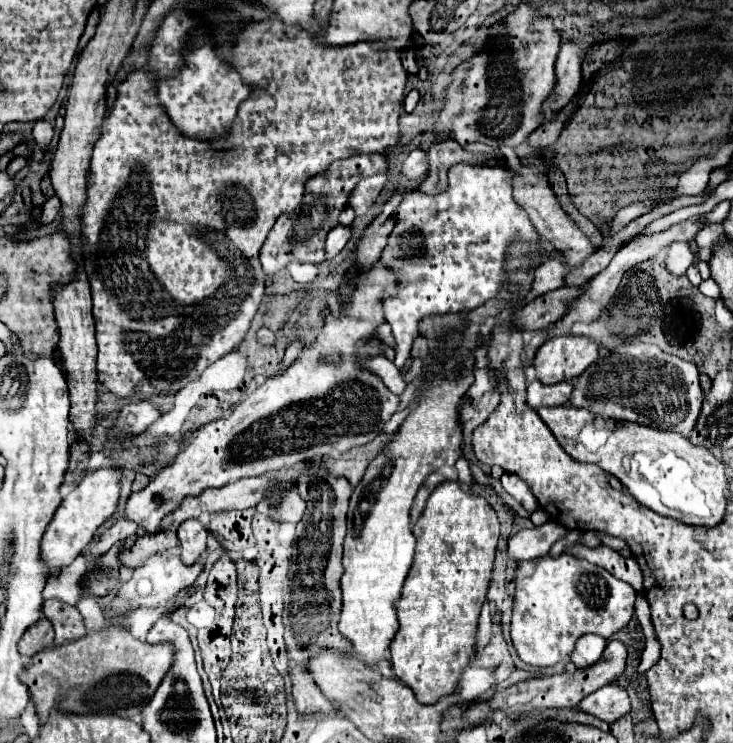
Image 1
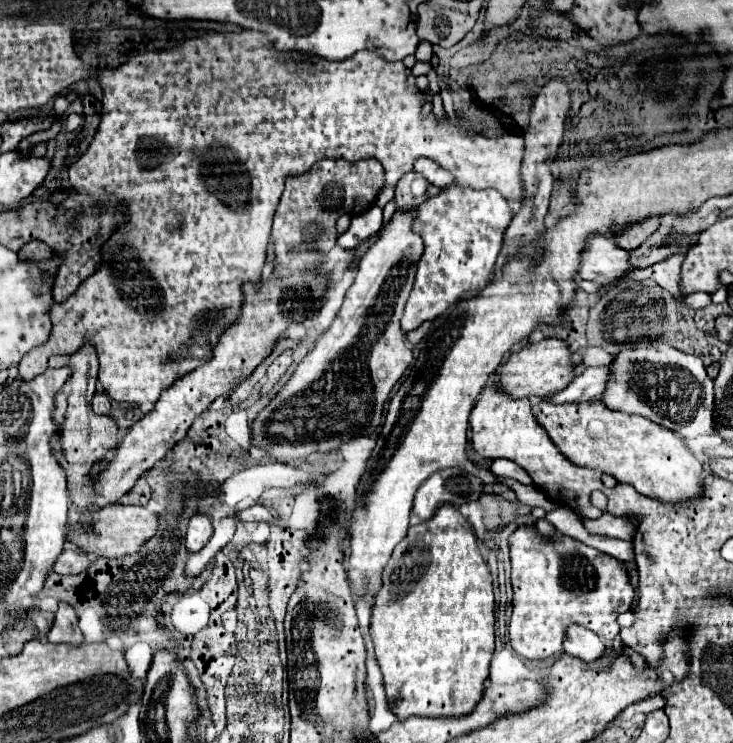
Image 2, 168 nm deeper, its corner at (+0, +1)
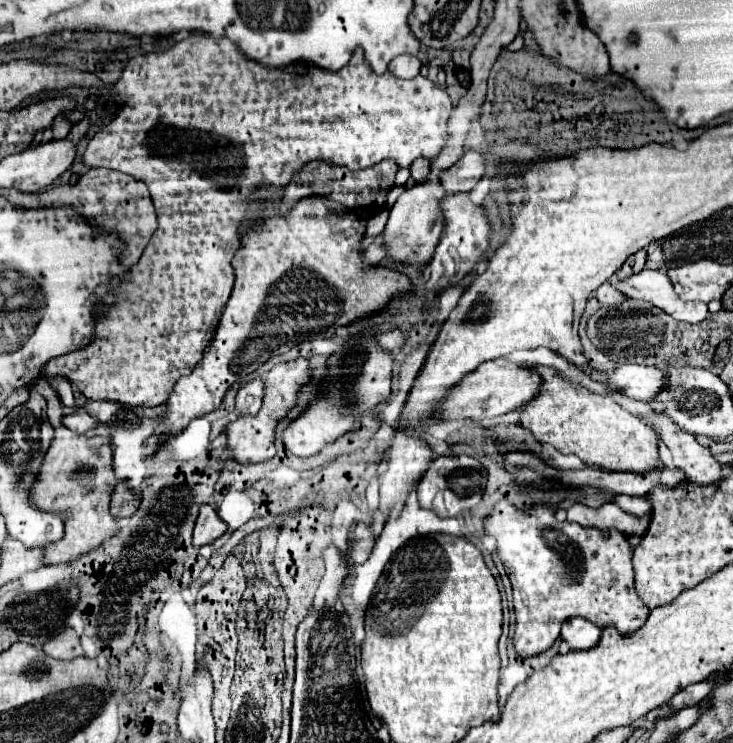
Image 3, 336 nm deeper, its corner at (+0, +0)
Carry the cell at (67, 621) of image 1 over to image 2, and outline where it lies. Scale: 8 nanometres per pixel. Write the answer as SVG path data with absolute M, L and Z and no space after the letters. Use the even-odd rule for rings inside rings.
M60 603L56 611L54 625L48 633L50 643L68 643L68 645L80 645L84 643L82 631L78 629L78 617L76 611L68 603Z

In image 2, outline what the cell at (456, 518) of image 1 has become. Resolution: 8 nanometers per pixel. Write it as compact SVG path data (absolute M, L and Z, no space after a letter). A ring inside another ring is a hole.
M442 505L430 521L408 529L408 535L398 543L398 549L394 549L386 563L382 589L374 601L370 621L370 637L384 675L386 697L394 701L394 709L390 711L398 721L406 721L412 715L462 717L474 711L474 705L482 699L494 653L494 607L488 565L478 549L476 535L458 507Z

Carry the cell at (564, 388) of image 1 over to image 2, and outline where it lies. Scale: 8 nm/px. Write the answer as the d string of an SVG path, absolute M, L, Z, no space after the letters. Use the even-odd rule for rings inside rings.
M586 367L586 371L576 377L566 389L552 395L548 401L552 403L580 403L600 399L606 391L606 385L612 377L610 367Z

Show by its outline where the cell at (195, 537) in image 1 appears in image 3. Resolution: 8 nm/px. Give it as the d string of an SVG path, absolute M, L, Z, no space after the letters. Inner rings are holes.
M204 504L200 508L200 516L196 520L196 528L194 528L194 538L192 544L196 548L214 542L216 538L220 538L226 532L226 524L220 520L220 516L216 514L216 510L210 504Z

